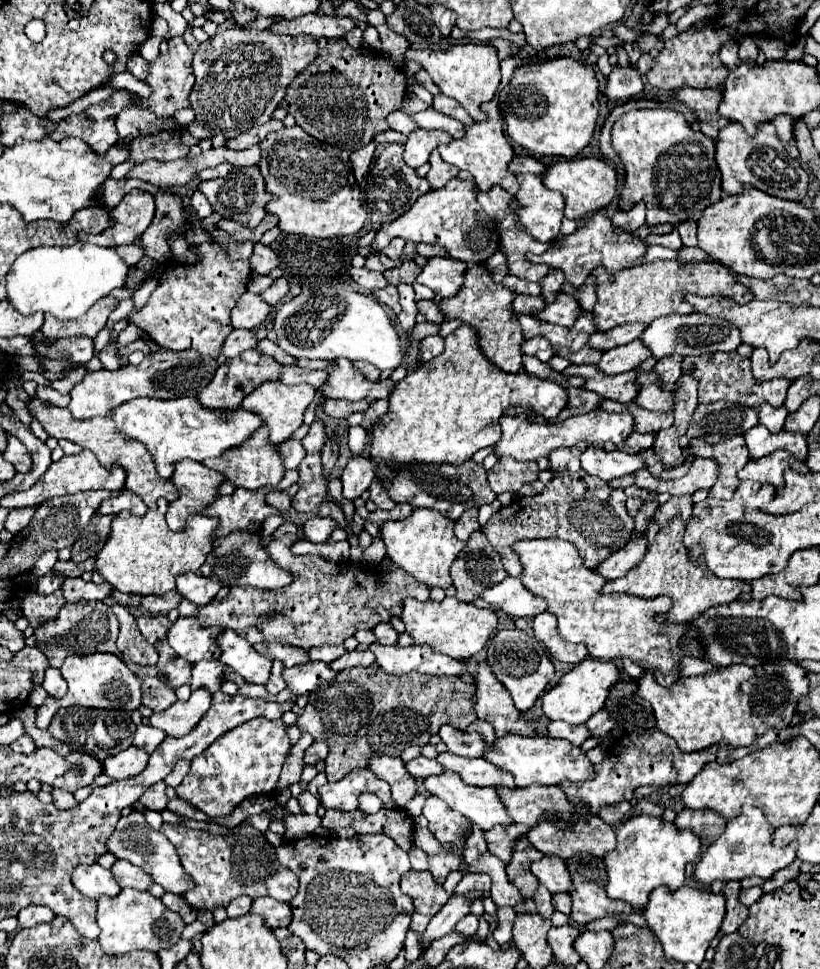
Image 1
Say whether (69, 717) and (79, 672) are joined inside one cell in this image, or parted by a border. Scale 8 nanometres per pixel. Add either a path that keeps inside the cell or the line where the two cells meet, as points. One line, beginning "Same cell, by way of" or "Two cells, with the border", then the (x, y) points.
Two cells, with the border (47, 729), (53, 716), (64, 707), (115, 709), (130, 713)

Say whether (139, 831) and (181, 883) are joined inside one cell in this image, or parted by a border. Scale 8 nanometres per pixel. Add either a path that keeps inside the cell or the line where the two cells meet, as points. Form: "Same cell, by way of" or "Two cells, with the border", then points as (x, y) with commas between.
Same cell, by way of (151, 859)

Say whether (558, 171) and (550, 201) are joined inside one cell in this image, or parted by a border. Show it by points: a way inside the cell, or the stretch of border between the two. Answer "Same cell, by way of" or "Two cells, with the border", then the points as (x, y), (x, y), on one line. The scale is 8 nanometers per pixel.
Two cells, with the border (542, 175), (543, 184), (549, 190), (560, 192), (564, 196), (566, 204), (564, 209), (564, 217)

